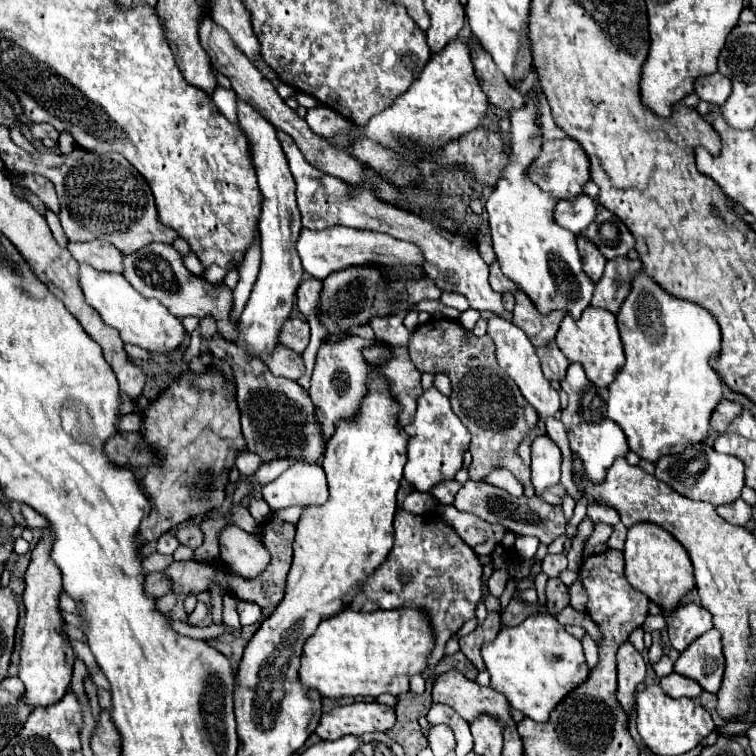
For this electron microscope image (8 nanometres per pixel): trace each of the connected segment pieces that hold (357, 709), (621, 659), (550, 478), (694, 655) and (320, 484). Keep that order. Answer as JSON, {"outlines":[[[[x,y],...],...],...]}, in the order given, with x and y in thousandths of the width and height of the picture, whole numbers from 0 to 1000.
{"outlines":[[[[471,929],[450,934],[426,947],[418,971],[423,979],[444,979],[458,971],[479,974],[484,968],[511,968],[524,955],[524,944],[516,934],[500,929]]],[[[825,849],[817,857],[817,929],[833,944],[839,937],[839,913],[854,894],[852,868],[833,852]]],[[[722,574],[712,577],[704,585],[704,640],[712,656],[717,656],[722,646],[741,638],[741,614],[743,601],[733,582]]],[[[947,831],[931,836],[918,847],[894,873],[892,889],[921,899],[934,915],[950,915],[958,894],[958,865],[955,841]]],[[[392,611],[365,635],[349,643],[349,661],[357,672],[373,675],[389,667],[413,669],[434,659],[431,630],[423,614]]]]}

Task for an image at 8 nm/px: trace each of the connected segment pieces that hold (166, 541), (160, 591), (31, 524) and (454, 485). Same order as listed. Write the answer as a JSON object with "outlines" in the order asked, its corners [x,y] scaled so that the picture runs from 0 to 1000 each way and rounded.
{"outlines":[[[[220,704],[220,709],[212,709],[212,712],[209,712],[206,728],[209,728],[212,733],[230,733],[230,728],[233,728],[235,722],[238,722],[235,712],[233,712],[228,704]]],[[[201,757],[193,762],[193,783],[198,788],[217,788],[220,783],[225,783],[228,778],[222,778],[222,767],[217,767],[217,757]]],[[[29,669],[29,683],[32,683],[32,688],[34,688],[34,696],[40,698],[40,701],[48,701],[48,698],[61,698],[63,696],[63,688],[61,685],[56,685],[48,675],[42,675],[40,669]]],[[[593,635],[593,638],[577,640],[577,643],[569,648],[569,653],[571,653],[579,664],[585,664],[585,667],[598,667],[606,646],[608,646],[608,640],[606,640],[603,635]]]]}

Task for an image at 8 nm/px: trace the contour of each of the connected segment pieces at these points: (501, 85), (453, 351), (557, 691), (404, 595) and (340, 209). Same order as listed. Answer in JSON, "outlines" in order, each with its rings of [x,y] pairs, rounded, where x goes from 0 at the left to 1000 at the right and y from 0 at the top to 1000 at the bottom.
{"outlines":[[[[627,50],[627,58],[622,63],[624,85],[630,93],[630,103],[635,106],[635,116],[646,127],[646,132],[664,143],[664,146],[677,146],[677,143],[690,143],[693,140],[693,127],[688,127],[667,103],[667,98],[656,90],[651,74],[632,58]]],[[[571,421],[563,429],[556,429],[542,447],[542,474],[550,481],[556,492],[587,492],[595,505],[598,505],[598,521],[595,521],[595,534],[598,542],[606,548],[611,561],[619,566],[624,574],[622,585],[622,601],[624,601],[624,614],[619,619],[624,635],[640,635],[646,624],[651,624],[659,616],[672,619],[690,640],[701,640],[701,616],[693,614],[693,608],[685,603],[685,590],[690,582],[704,571],[704,566],[712,558],[712,548],[706,540],[693,529],[690,519],[683,513],[683,505],[661,489],[656,481],[656,458],[651,455],[648,444],[619,444],[616,437],[611,434],[608,426],[593,423],[593,421]]],[[[712,810],[698,815],[690,825],[685,828],[664,828],[664,833],[659,836],[656,847],[648,847],[646,852],[640,852],[638,857],[638,870],[640,878],[648,889],[648,907],[653,913],[659,913],[661,918],[667,918],[675,929],[677,937],[688,939],[693,947],[709,952],[709,955],[720,955],[728,947],[728,939],[754,915],[759,913],[765,905],[770,905],[770,899],[778,897],[780,884],[772,873],[772,860],[770,860],[770,849],[759,841],[754,841],[746,828],[728,812],[722,810]]],[[[526,675],[521,701],[521,722],[513,738],[495,754],[495,759],[487,762],[487,767],[481,767],[476,783],[505,807],[553,804],[566,815],[574,839],[574,860],[566,868],[566,884],[558,889],[561,899],[566,899],[574,881],[587,870],[590,849],[611,831],[614,823],[627,817],[630,799],[635,796],[639,749],[635,749],[627,728],[619,725],[619,720],[614,720],[595,696],[579,690],[571,677],[550,683]]],[[[365,172],[365,175],[368,175],[368,185],[376,196],[386,233],[389,233],[392,246],[394,246],[392,262],[394,262],[394,275],[399,280],[399,299],[402,302],[429,304],[429,302],[450,296],[450,299],[460,299],[460,302],[511,307],[521,315],[542,317],[558,331],[561,344],[563,344],[561,360],[563,360],[563,365],[569,365],[577,373],[577,378],[582,384],[616,392],[622,405],[632,413],[646,410],[646,413],[653,413],[656,418],[661,418],[667,423],[677,423],[677,413],[672,413],[664,402],[664,389],[653,386],[648,373],[646,373],[646,349],[638,344],[627,317],[622,317],[616,312],[595,310],[587,302],[582,302],[579,296],[558,291],[550,283],[542,283],[540,278],[524,275],[519,270],[508,270],[487,251],[466,259],[466,254],[460,254],[463,246],[455,238],[447,238],[442,233],[429,233],[429,228],[423,228],[421,222],[413,222],[402,212],[397,196],[392,196],[392,188],[386,188],[386,180],[381,180],[370,172]]]]}

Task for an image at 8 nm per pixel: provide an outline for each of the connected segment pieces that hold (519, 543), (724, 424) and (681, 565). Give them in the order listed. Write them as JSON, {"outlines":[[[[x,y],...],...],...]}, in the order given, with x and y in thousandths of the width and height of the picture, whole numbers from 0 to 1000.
{"outlines":[[[[685,709],[683,712],[683,728],[688,730],[690,738],[704,738],[712,728],[714,714],[709,714],[706,709]]],[[[952,529],[952,534],[944,540],[942,550],[939,550],[939,563],[947,571],[958,571],[963,566],[963,561],[981,545],[981,537],[974,532],[963,532],[963,529]]],[[[847,690],[831,698],[825,741],[828,741],[825,757],[828,757],[831,770],[841,780],[857,786],[860,794],[870,796],[881,807],[894,804],[899,791],[918,778],[918,751],[915,751],[907,725],[870,693]]]]}

